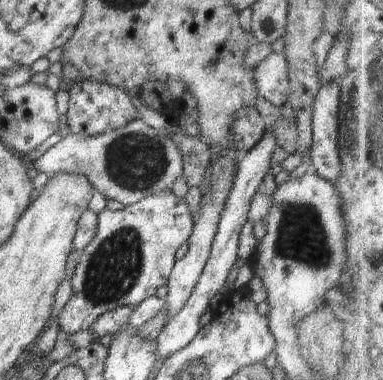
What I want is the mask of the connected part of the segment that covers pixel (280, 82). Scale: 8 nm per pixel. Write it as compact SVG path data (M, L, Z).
M271 53L253 70L257 92L275 106L289 103L289 72L287 58L283 53Z

